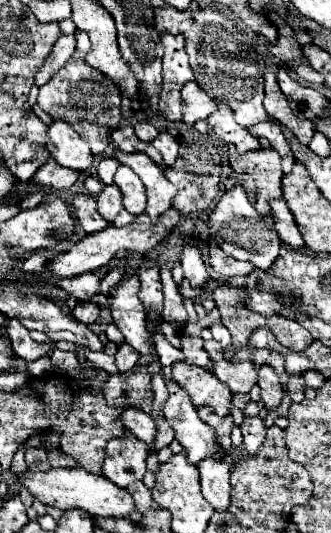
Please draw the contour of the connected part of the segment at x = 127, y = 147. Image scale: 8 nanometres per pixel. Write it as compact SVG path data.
M129 125L113 129L111 141L113 141L113 147L115 147L117 151L121 151L121 153L145 153L145 155L149 155L157 165L163 165L163 159L161 159L161 155L153 149L153 145L139 141L139 139L135 137L135 133L133 133L133 127L129 127Z

